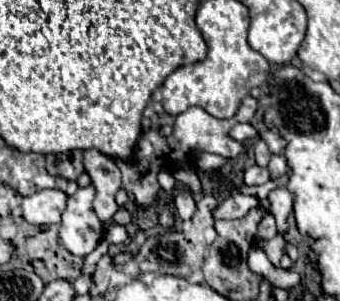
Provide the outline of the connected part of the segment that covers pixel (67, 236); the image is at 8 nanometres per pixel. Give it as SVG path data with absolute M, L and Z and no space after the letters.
M92 185L78 189L68 199L68 207L62 213L60 241L74 255L88 255L100 243L102 223L94 213L92 199L94 199Z

